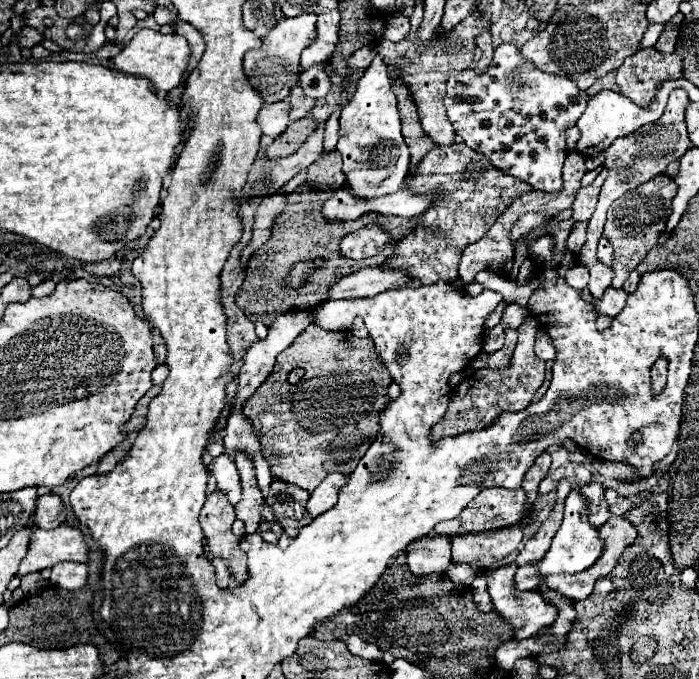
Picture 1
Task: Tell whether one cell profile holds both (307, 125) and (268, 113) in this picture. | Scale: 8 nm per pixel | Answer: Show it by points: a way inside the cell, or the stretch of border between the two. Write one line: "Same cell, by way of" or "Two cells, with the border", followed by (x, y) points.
Two cells, with the border (267, 143), (271, 143), (272, 140), (275, 140), (277, 137), (279, 137), (279, 135), (282, 135), (287, 130), (287, 127), (290, 125), (290, 122)

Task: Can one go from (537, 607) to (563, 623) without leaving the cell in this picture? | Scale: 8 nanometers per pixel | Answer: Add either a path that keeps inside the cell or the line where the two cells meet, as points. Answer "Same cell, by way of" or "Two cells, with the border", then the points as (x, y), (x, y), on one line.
Two cells, with the border (538, 590), (547, 601), (553, 603), (558, 609), (558, 617), (551, 626)

